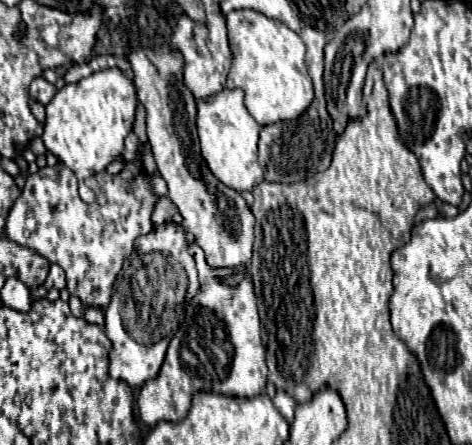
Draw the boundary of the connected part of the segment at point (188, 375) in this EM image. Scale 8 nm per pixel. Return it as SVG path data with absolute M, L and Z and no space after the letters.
M193 239L189 241L189 253L197 261L201 287L191 305L187 305L185 323L171 339L159 375L141 387L137 405L141 421L149 427L155 427L161 419L181 421L197 391L251 399L253 395L261 395L267 385L265 349L261 343L261 323L251 279L245 279L237 287L229 287L219 279L227 279L231 269L211 269L203 249Z

